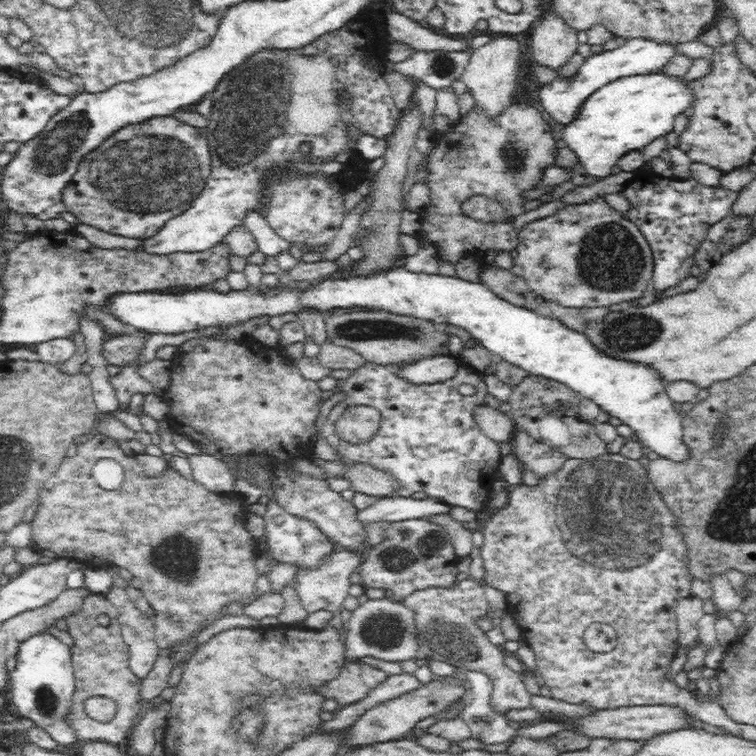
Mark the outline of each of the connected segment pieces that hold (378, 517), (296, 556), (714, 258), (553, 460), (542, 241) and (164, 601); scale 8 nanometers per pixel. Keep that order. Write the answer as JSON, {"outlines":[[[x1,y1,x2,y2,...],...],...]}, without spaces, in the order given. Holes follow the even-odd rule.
{"outlines":[[[380,497,364,510,358,510,364,524,386,521,390,524,405,520,430,520,437,516,450,516,452,505,440,499]],[[273,499,267,504,267,512,263,516,265,521,265,536,268,546,268,555,271,559,296,563,298,568,313,567,320,561,327,559,334,550,334,544,323,537,314,527,314,523,297,518,286,513]],[[730,214,710,226,695,256,695,272,708,272,720,259,754,236,752,215]],[[516,428,511,443,511,454,521,462,522,470,533,472,540,481,562,470,568,460,568,455,554,446,541,443,526,429]],[[604,196,594,197,587,203,566,205,557,211,557,214,538,219,526,224,521,231,518,232,518,244,516,252,518,256,514,258,513,264,519,264,523,270,522,280,524,280,529,289,534,291,538,296,554,301,555,304,563,306,564,308,600,308,608,307,611,304,618,304,620,302,628,302,634,298,640,298,648,286,653,282,654,261,650,243,646,240,644,233,632,222,628,217,606,202]],[[94,434,86,442,79,443,76,454,69,458,70,460,68,457,63,460,56,476,42,486,39,494,40,504,32,521,34,545,39,551,44,549,56,553,59,558,88,560,96,564,100,564,102,560,114,562,116,566,126,568,140,581,140,590,154,610,152,619,158,645,157,662,154,662,152,670,142,679,142,697,150,702,168,687,168,678,176,666,175,655,180,646,188,644,192,638,197,638,206,626,222,618,232,602,248,606,259,598,256,590,259,578,256,559,261,551,254,536,246,530,250,508,245,506,240,497,232,493,212,492,195,479,186,479,171,467,158,476,148,478,142,465,134,456,126,455,119,447,118,441,101,434],[101,458,116,460,123,466,126,481,122,490,108,494,107,490,102,490,92,480,93,466]]]}

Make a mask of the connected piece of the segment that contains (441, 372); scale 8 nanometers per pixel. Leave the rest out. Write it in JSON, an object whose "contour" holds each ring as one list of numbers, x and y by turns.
{"contour":[[436,355,422,358,402,368,400,377,410,379,412,383,424,384,443,381,454,377,461,367,458,360,448,355]]}

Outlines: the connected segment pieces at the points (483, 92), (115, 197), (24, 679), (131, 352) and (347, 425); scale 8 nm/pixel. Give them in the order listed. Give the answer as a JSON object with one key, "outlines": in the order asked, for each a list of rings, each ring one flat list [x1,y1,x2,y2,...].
{"outlines":[[[498,36,492,38,488,44,474,50,471,60,461,79,472,94,475,107,488,119,501,117,513,104,513,92,518,80,522,57,521,45,514,36]],[[159,117,141,125,129,126,108,138,102,146,80,162,73,182,62,194,66,207,82,224,98,230,146,240,154,236,174,215,198,198,205,182,212,176,213,154,207,138,198,128,174,117]],[[43,631,22,643,16,658,17,665,8,672,9,679,6,687,7,697,12,702,16,714,20,719,25,718,46,732,56,745,62,748,76,748,81,740,73,723,69,721,77,686,70,647,48,631]],[[124,334,106,337,102,345,102,356,112,366,129,366,141,353,145,334]],[[354,406,346,410,336,422,338,435,350,442,365,441,379,428,379,410,368,406]]]}

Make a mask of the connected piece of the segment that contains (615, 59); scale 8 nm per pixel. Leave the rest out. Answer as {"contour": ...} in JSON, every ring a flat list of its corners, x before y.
{"contour":[[634,38,628,39,623,46,615,50,592,54,584,60,584,64,570,78,556,76,552,82,541,85,537,92,540,106,552,120,559,122,560,126,565,125,575,118,580,106,596,90,600,90,600,88,610,85,610,82,615,82,622,78,657,73,660,68,666,66,670,58,676,55,674,48,676,47,658,45,658,43,652,43,652,41,646,41,642,38]]}

